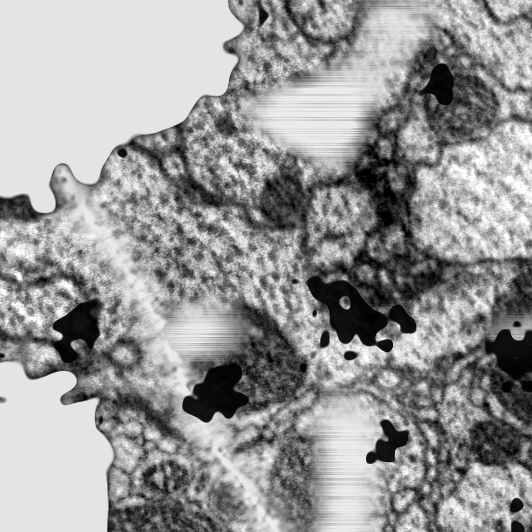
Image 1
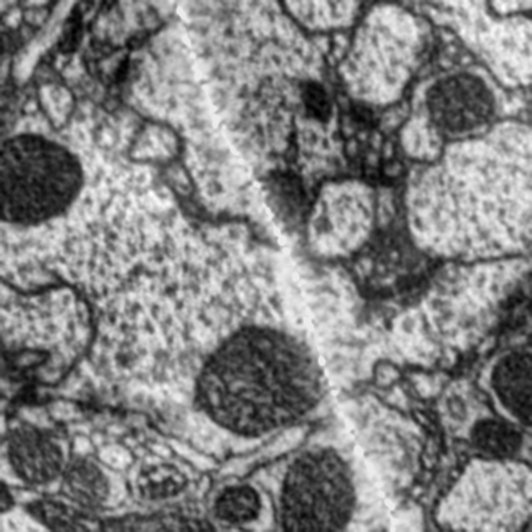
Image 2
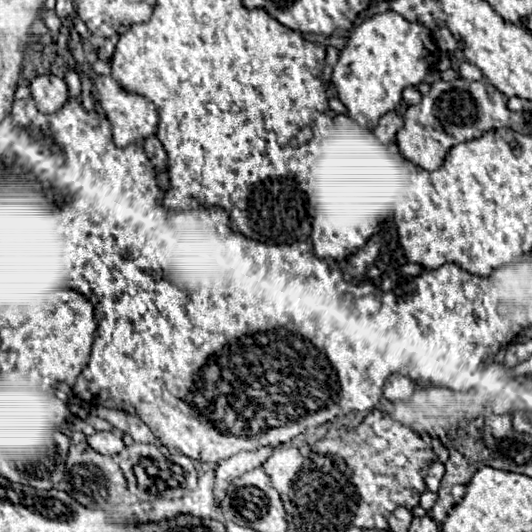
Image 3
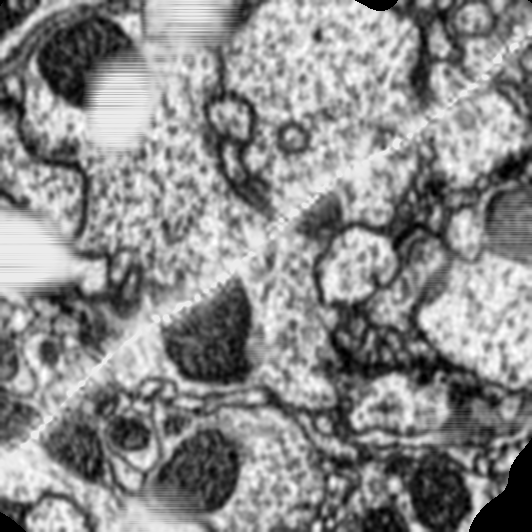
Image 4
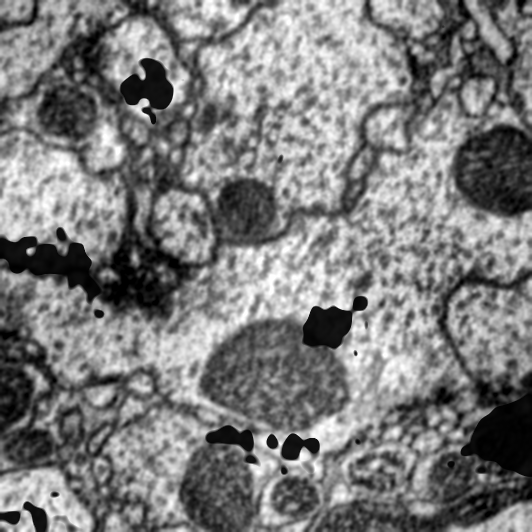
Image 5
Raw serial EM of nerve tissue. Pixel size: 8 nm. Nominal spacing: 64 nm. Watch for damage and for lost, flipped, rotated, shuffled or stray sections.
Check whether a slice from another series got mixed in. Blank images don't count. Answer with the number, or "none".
none

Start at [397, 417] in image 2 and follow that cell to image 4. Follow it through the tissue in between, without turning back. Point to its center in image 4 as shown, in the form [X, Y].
[240, 472]

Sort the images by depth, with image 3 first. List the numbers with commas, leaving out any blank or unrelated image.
3, 5, 2, 1, 4

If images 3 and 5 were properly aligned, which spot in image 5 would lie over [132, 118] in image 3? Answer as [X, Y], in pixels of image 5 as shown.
[391, 122]

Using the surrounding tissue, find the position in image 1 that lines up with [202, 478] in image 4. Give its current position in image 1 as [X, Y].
[308, 486]

